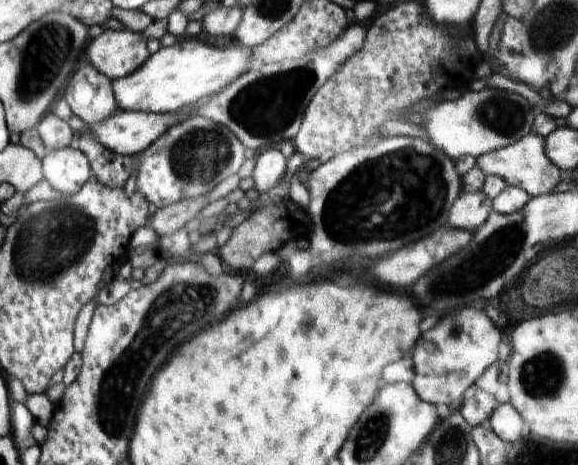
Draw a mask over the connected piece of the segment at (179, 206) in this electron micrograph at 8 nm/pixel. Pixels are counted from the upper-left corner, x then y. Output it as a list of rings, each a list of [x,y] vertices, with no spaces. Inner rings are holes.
[[[206,196],[198,197],[198,199],[182,199],[178,203],[156,209],[148,219],[148,227],[159,238],[172,235],[172,233],[184,228],[184,225],[195,218],[208,204]]]

